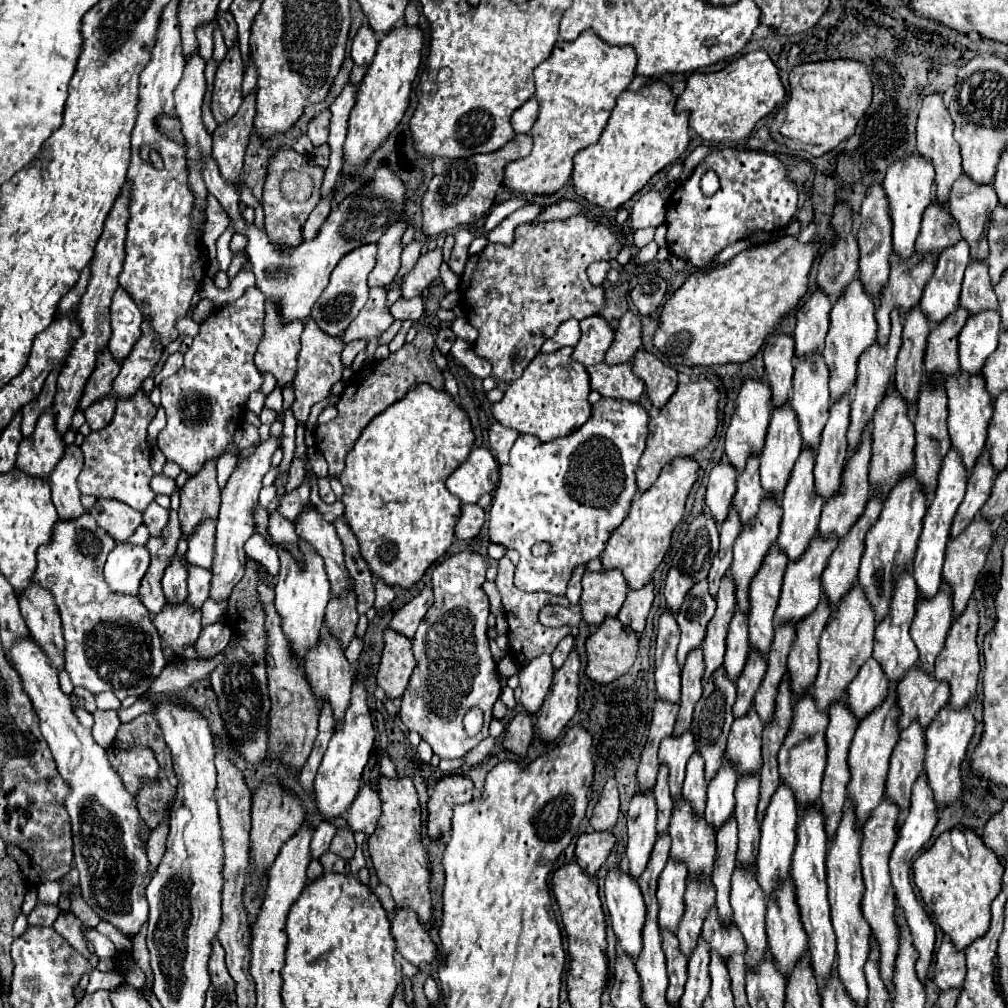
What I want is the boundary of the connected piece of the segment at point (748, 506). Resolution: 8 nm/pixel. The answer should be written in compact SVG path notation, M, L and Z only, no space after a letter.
M750 455L744 471L738 475L738 489L734 495L734 505L738 509L742 523L748 523L758 513L762 495L764 495L764 489L760 487L758 455Z

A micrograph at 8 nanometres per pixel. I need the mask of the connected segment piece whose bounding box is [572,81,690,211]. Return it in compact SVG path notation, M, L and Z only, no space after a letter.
M652 81L640 91L624 91L602 131L598 143L574 155L572 187L578 197L602 209L618 209L630 201L658 171L676 163L688 147L688 113L674 113L676 97L660 81Z

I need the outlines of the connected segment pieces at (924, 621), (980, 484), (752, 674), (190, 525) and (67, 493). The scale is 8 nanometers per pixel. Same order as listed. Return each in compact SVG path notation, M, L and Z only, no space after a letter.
M942 583L938 593L930 599L918 597L914 623L910 627L912 641L920 653L920 667L932 675L934 661L944 647L946 633L952 625L952 589Z
M984 451L984 455L980 455L976 467L968 475L966 497L956 511L956 517L952 523L952 537L958 537L964 531L964 527L968 527L968 523L972 523L972 519L980 513L982 505L990 495L994 479L996 479L996 471L990 463L988 451Z
M750 647L748 653L748 661L744 665L742 675L738 677L738 699L734 703L734 717L742 717L746 715L746 711L750 709L750 705L754 703L754 695L764 679L764 671L766 671L766 659Z
M208 461L200 475L190 477L180 491L180 529L188 537L206 519L218 519L220 487L216 483L216 463Z
M68 445L62 461L48 477L48 483L52 489L52 503L62 521L80 517L84 513L84 507L80 503L80 491L76 487L76 479L82 471L82 463L84 459L82 459L80 447Z

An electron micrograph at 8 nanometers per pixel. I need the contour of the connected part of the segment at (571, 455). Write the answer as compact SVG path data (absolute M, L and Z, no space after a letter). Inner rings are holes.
M600 399L594 407L592 407L592 417L588 419L588 423L584 423L580 429L576 429L572 435L564 437L564 439L554 439L554 441L548 441L548 443L542 443L540 439L534 439L532 435L520 435L510 451L510 461L506 465L500 467L500 483L498 483L498 489L494 491L494 499L492 499L492 507L490 507L490 517L488 517L488 535L490 535L490 541L492 543L498 543L506 549L514 549L518 551L520 559L516 563L516 571L514 571L514 585L526 593L534 593L534 591L548 591L548 593L554 593L554 595L564 595L566 593L566 585L568 585L568 579L572 575L572 571L580 565L586 565L588 561L596 559L602 555L604 547L606 547L606 541L610 539L612 531L624 521L624 517L628 515L630 511L630 501L636 493L636 481L634 481L634 471L638 467L638 459L644 451L644 445L646 445L646 437L648 437L648 413L638 405L638 403L632 403L632 401L622 401L622 399ZM536 543L548 543L550 545L550 551L546 557L534 557L532 555L532 545Z

